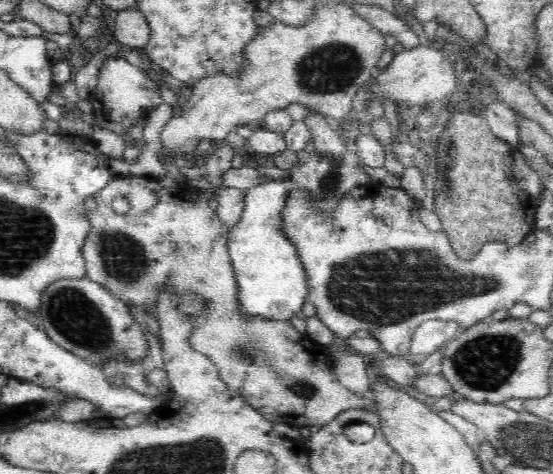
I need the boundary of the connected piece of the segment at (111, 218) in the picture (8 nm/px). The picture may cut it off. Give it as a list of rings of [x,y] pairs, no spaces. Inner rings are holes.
[[[218,147],[206,160],[205,178],[210,187],[204,190],[202,198],[197,203],[194,200],[180,198],[180,193],[182,195],[187,187],[184,183],[175,185],[175,191],[169,192],[171,188],[155,190],[156,184],[148,182],[148,176],[112,177],[110,182],[93,196],[96,208],[84,211],[86,220],[90,223],[87,239],[81,248],[85,260],[85,276],[106,287],[106,290],[131,308],[152,310],[152,313],[156,310],[159,292],[165,291],[166,283],[172,283],[173,300],[184,293],[198,295],[206,303],[206,310],[202,312],[202,316],[194,318],[190,345],[216,365],[222,382],[232,390],[238,391],[249,406],[258,410],[274,424],[286,423],[298,428],[320,428],[351,409],[371,408],[376,413],[376,406],[368,396],[358,396],[338,381],[328,347],[310,340],[306,334],[300,334],[289,320],[264,320],[261,316],[241,314],[237,302],[237,280],[227,245],[229,228],[220,222],[216,211],[209,206],[210,200],[216,198],[214,190],[224,187],[224,172],[233,168],[232,156],[230,148]],[[118,197],[124,197],[130,202],[131,209],[128,212],[114,212],[111,205]]]

